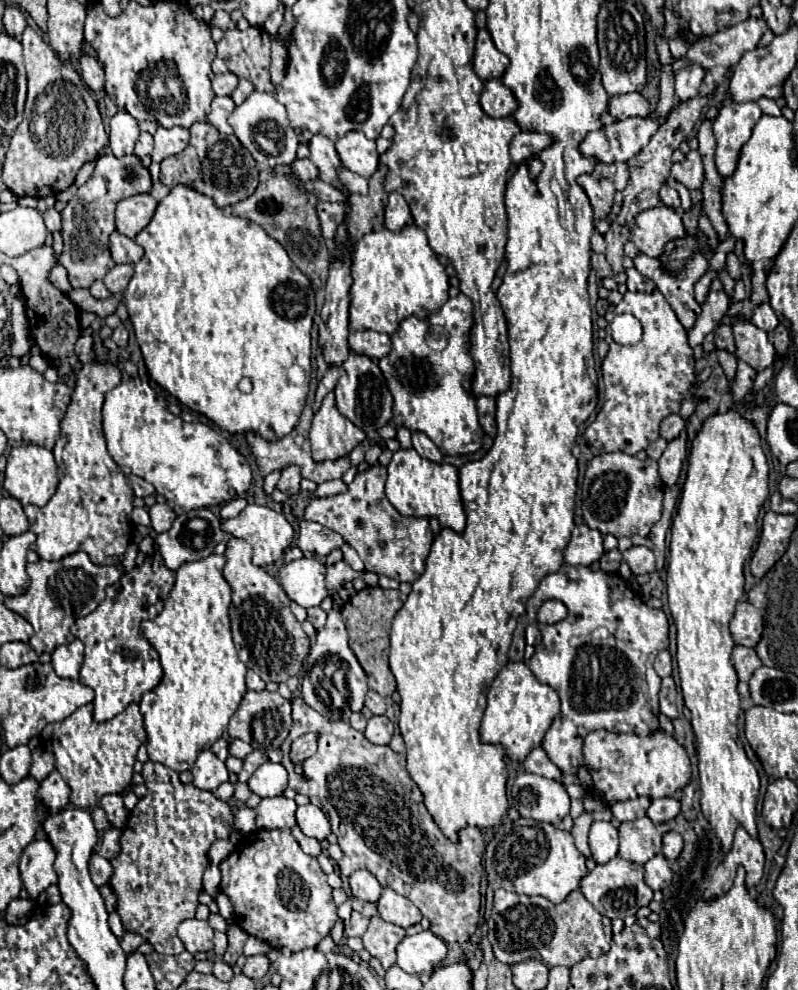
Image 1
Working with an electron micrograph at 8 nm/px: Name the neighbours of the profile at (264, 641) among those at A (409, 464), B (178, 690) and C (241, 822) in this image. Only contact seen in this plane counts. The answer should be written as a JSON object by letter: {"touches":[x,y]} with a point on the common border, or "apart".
{"A":"apart","B":{"touches":[229,615]},"C":"apart"}

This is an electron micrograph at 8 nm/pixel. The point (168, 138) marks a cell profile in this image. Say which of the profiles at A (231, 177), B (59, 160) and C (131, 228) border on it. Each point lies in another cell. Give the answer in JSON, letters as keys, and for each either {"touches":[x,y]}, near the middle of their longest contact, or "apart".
{"A":{"touches":[179,151]},"B":"apart","C":"apart"}

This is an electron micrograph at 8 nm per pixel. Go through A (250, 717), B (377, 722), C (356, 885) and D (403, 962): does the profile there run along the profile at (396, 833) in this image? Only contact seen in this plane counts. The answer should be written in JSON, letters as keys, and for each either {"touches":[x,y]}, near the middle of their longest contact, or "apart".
{"A":{"touches":[291,725]},"B":{"touches":[372,742]},"C":{"touches":[370,873]},"D":{"touches":[437,935]}}

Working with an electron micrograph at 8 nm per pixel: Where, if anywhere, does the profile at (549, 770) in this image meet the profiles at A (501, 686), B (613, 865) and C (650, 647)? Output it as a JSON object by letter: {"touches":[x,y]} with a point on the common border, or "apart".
{"A":{"touches":[530,751]},"B":"apart","C":{"touches":[550,758]}}

